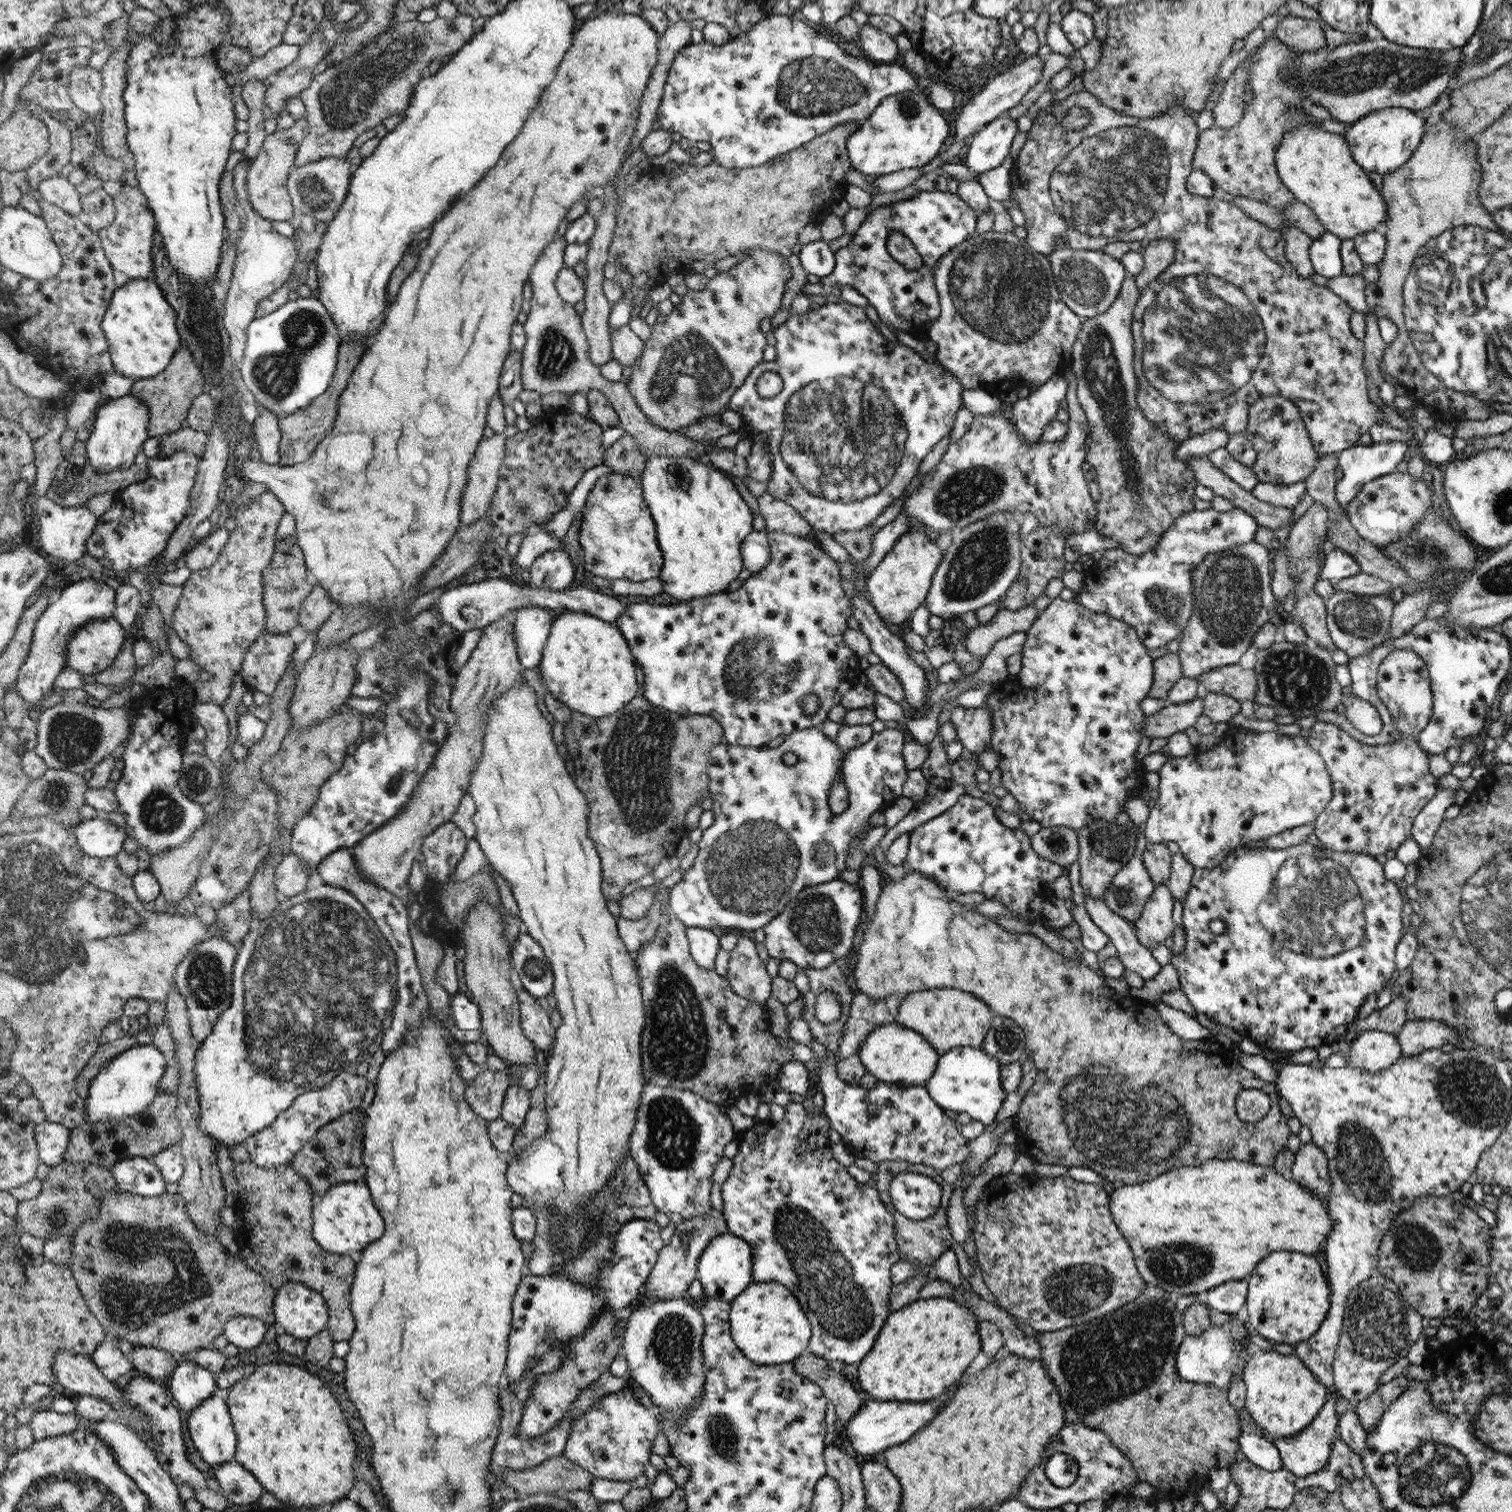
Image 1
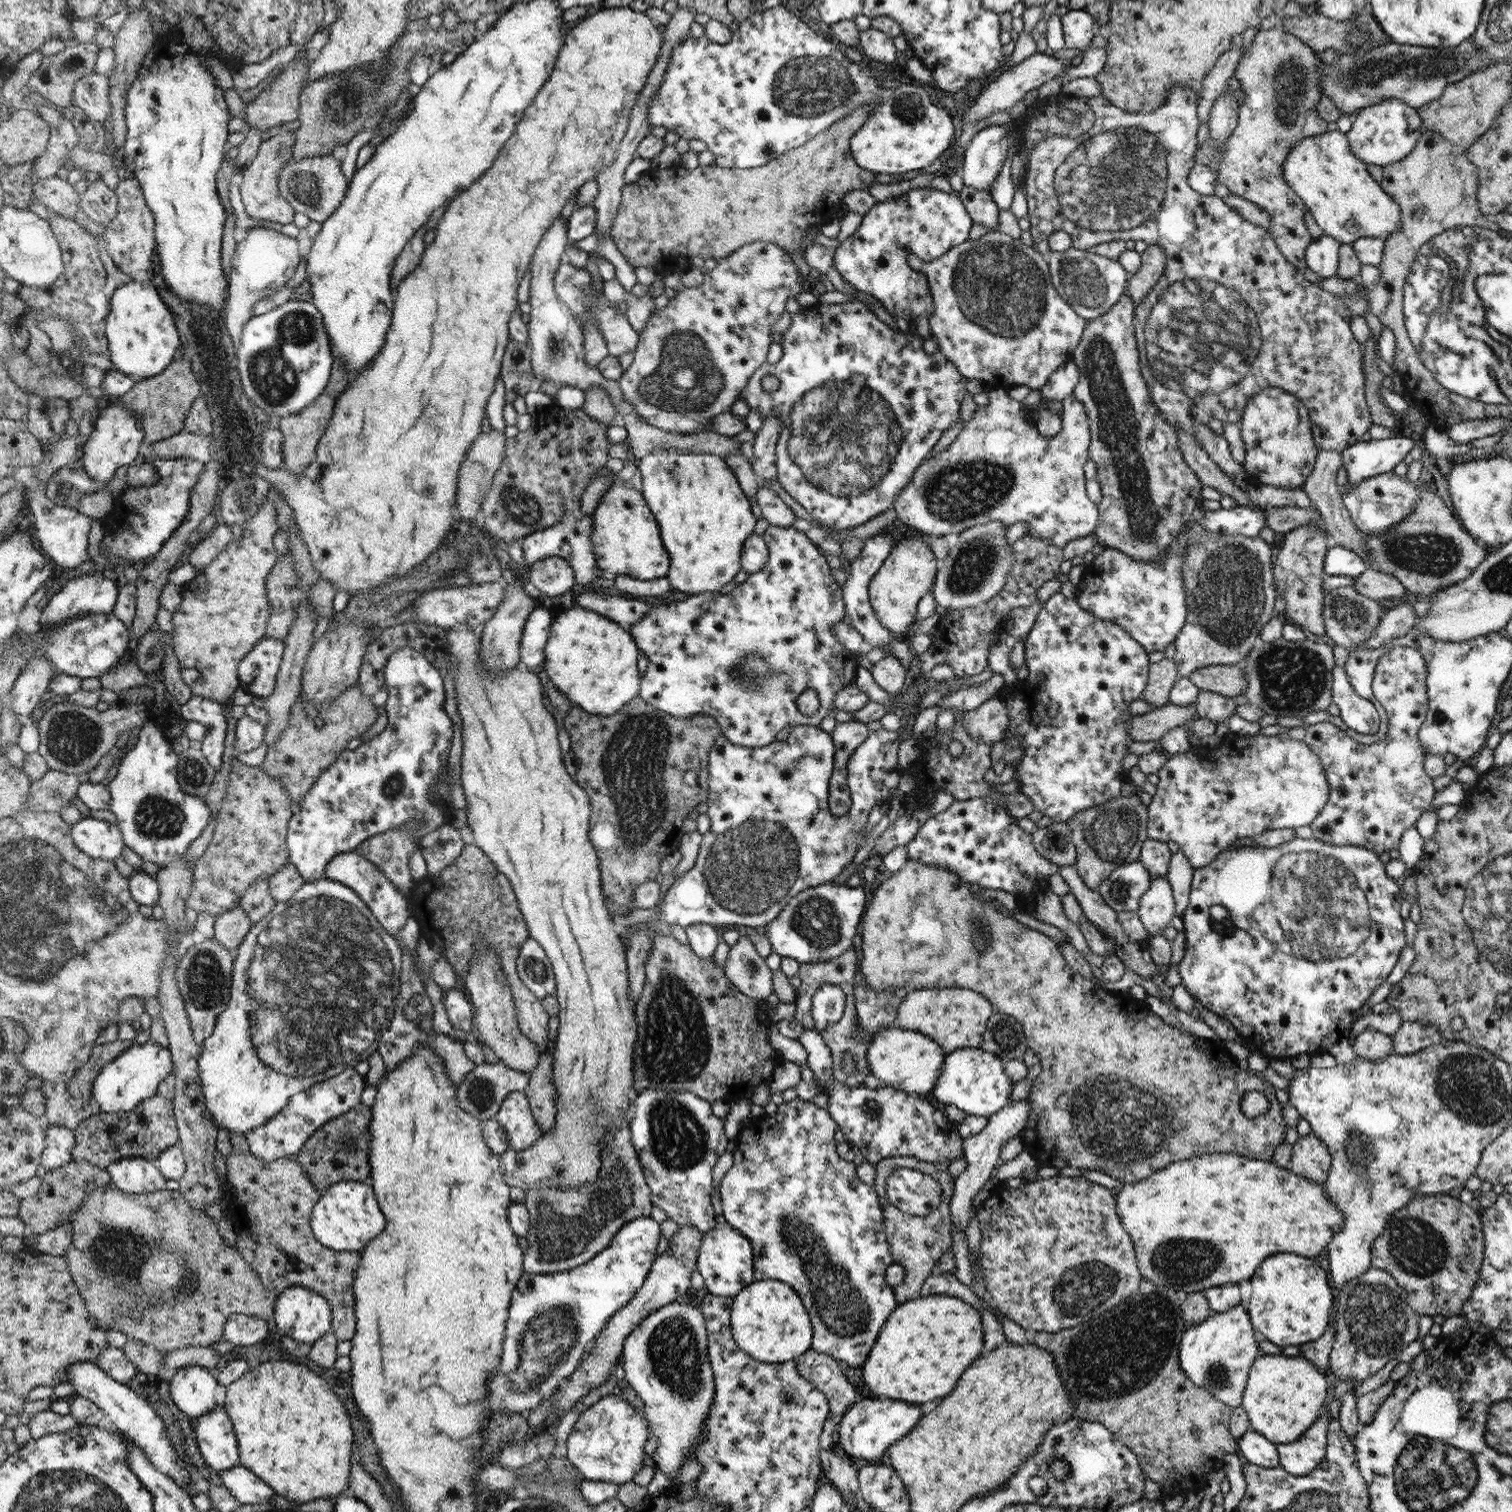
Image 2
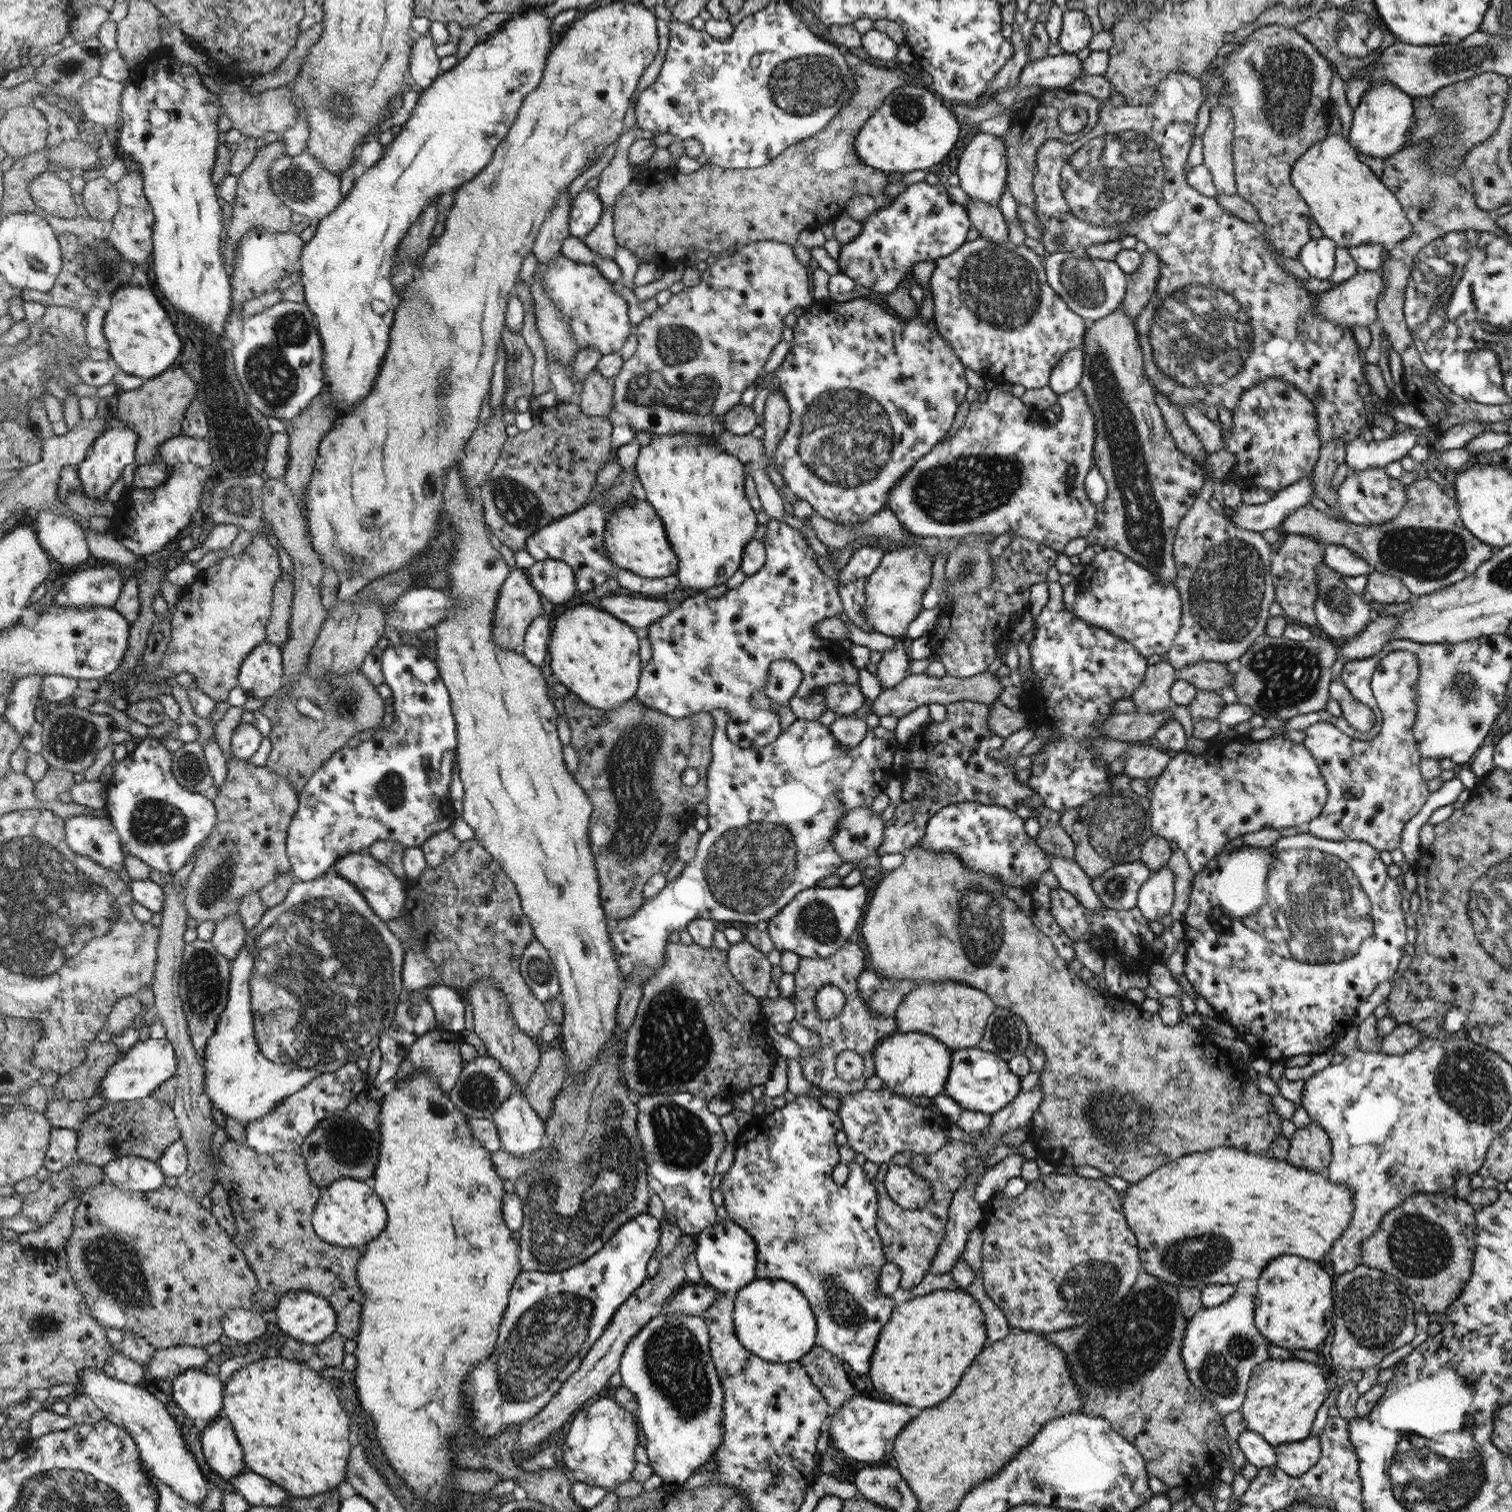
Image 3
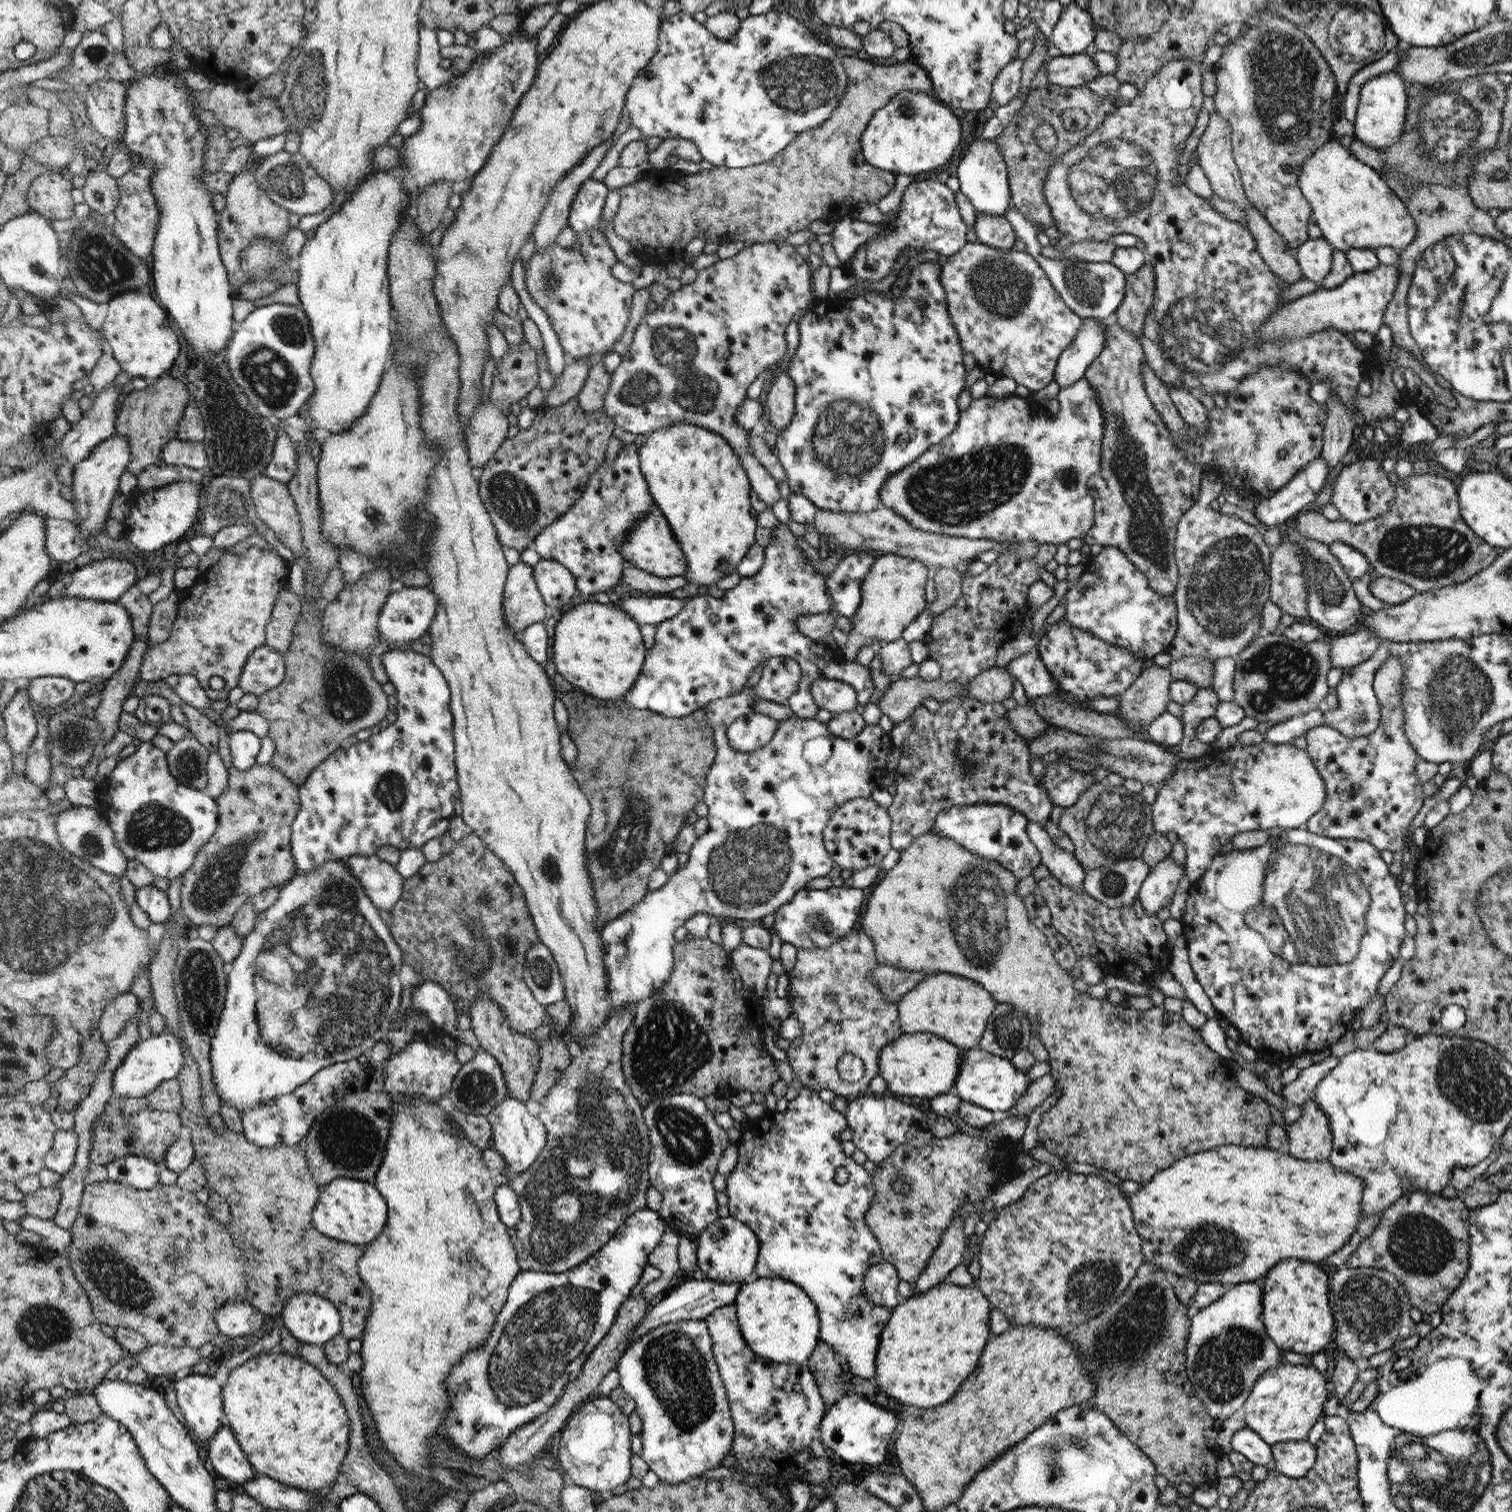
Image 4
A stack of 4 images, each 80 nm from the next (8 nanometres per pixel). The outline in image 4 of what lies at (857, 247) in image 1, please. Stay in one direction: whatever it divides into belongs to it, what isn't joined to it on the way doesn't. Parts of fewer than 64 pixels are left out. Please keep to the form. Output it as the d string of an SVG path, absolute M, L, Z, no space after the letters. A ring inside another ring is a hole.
M913 181L906 187L901 198L898 216L885 222L887 229L872 237L851 258L850 273L860 280L882 280L894 268L896 258L907 248L917 248L920 251L938 252L942 256L955 255L960 251L968 238L968 224L962 214L958 214L958 206L954 202L954 194L946 183L940 181Z

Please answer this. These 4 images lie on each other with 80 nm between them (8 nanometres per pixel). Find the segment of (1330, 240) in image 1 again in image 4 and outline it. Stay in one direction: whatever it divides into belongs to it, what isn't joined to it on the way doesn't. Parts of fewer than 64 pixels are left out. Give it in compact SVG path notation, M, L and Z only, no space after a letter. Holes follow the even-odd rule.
M1324 238L1308 239L1294 250L1304 278L1320 283L1328 276L1333 263L1332 245Z

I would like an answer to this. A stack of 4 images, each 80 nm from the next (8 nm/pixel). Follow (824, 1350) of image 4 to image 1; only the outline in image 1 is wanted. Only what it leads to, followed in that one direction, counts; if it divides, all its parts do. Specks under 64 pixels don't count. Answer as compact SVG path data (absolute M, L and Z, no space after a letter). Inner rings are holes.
M809 1352L799 1359L794 1359L792 1363L797 1373L807 1377L808 1380L815 1381L820 1388L823 1388L829 1402L834 1406L837 1418L848 1423L857 1415L863 1405L862 1398L840 1371L830 1368L830 1360Z

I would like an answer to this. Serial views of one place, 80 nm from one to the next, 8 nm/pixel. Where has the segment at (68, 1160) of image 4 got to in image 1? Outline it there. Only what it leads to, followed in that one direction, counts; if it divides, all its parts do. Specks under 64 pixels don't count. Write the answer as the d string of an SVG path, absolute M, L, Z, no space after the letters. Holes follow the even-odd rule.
M44 1122L36 1128L41 1160L55 1167L67 1162L67 1152L72 1142L72 1129L64 1124Z

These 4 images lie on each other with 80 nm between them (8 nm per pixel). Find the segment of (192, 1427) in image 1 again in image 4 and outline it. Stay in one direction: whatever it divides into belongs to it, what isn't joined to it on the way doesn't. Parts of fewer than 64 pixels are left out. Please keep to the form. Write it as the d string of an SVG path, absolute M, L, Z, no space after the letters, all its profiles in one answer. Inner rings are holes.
M224 1424L215 1432L206 1448L212 1468L226 1479L243 1484L252 1482L256 1478L256 1471L252 1467L235 1433L228 1424Z

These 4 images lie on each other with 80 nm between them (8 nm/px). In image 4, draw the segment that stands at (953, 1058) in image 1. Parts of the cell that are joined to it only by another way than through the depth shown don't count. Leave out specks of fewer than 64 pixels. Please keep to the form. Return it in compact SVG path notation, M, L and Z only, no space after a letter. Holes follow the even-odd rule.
M975 1047L964 1049L964 1056L960 1059L959 1064L959 1076L955 1080L954 1088L961 1100L971 1102L980 1108L992 1111L992 1113L1007 1112L1015 1107L1022 1095L1026 1094L1030 1082L1027 1073L1018 1070L1010 1059L982 1052Z

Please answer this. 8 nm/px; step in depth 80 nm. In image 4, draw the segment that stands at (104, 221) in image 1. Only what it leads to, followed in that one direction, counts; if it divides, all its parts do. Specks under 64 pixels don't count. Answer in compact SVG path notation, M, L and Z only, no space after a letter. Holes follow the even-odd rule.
M106 166L86 179L84 196L88 207L106 216L116 212L121 201L119 179L114 178Z

